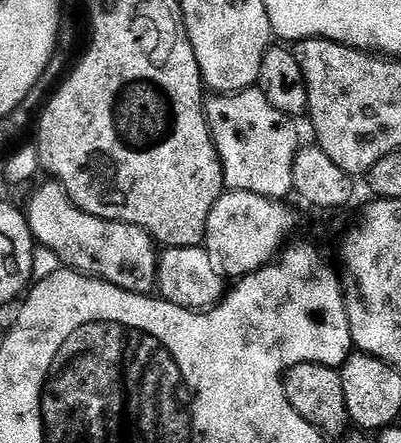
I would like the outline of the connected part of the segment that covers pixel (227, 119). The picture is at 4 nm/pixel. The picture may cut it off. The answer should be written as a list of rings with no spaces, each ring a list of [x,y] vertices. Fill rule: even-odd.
[[[258,87],[236,95],[212,95],[206,99],[209,134],[224,168],[228,191],[247,191],[264,198],[283,200],[294,191],[294,158],[301,147],[296,122],[279,112]]]

